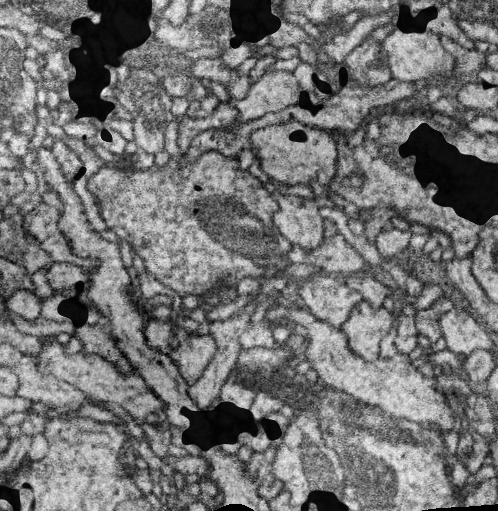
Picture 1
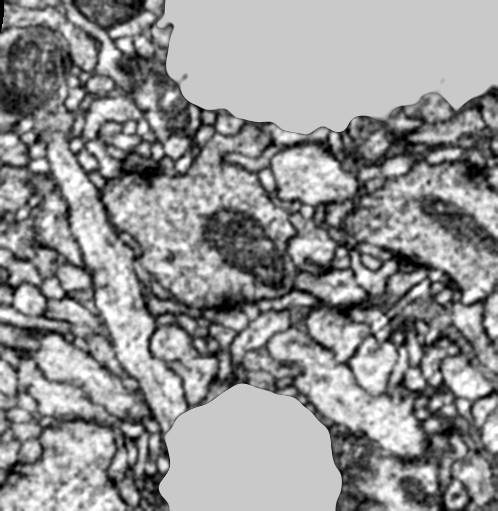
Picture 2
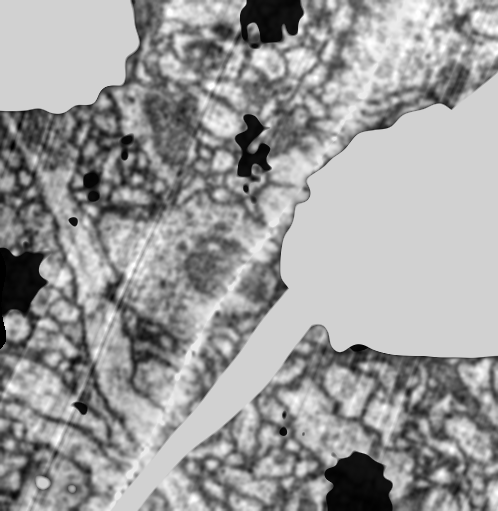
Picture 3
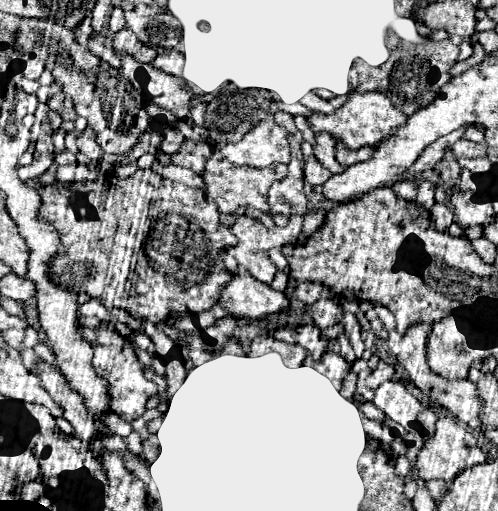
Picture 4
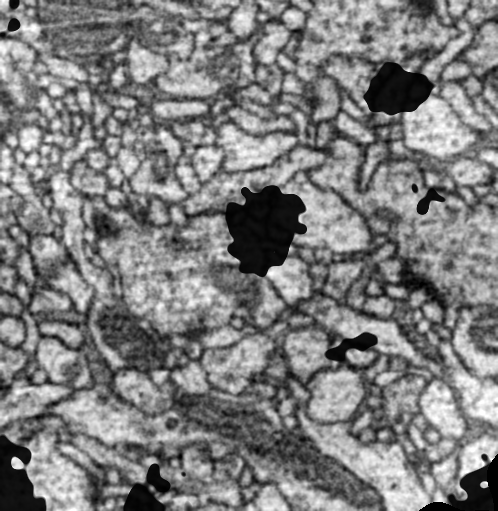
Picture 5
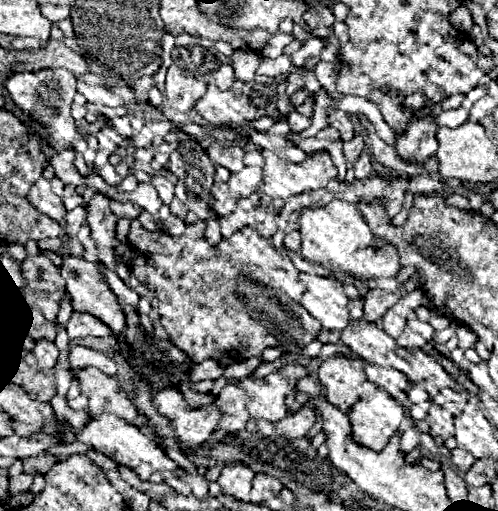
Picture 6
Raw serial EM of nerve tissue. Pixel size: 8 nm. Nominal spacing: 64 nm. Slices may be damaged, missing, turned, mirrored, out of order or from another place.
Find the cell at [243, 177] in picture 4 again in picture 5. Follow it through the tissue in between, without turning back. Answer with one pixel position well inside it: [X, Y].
[315, 217]

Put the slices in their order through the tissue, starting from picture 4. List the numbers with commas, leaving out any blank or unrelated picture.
4, 3, 2, 1, 6, 5

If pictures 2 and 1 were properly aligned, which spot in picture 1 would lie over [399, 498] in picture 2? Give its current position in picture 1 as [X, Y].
[411, 457]

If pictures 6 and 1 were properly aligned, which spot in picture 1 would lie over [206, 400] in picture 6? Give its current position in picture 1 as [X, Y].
[194, 335]

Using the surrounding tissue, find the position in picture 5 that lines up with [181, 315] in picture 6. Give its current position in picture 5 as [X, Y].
[145, 287]

